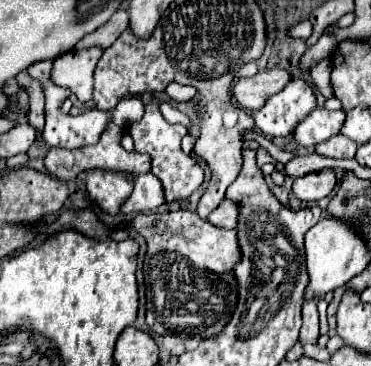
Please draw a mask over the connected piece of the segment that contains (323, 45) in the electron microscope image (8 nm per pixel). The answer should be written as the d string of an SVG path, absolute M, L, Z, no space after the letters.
M324 33L324 35L318 39L318 43L312 45L312 47L308 47L306 53L302 55L302 59L300 59L300 69L302 69L302 63L304 63L306 67L312 67L312 65L320 63L322 59L326 59L326 57L334 51L334 47L336 47L336 41L334 41L328 33Z

